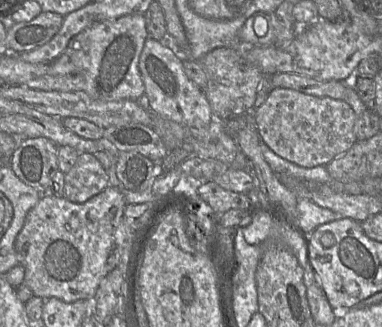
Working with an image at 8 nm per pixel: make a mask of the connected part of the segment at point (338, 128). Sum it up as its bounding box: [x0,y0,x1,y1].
[254,88,357,168]

